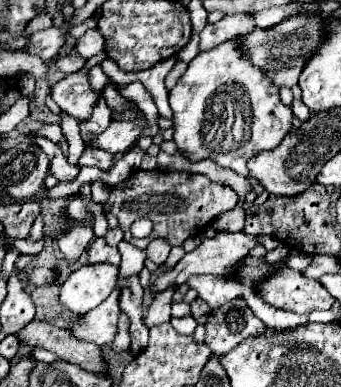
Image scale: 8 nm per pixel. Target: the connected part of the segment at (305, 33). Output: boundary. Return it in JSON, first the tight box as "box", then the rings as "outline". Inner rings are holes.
{"box":[240,16,324,88],"outline":[[[298,16],[286,22],[280,22],[270,30],[256,28],[250,36],[240,38],[240,42],[242,42],[242,50],[250,56],[250,60],[254,60],[258,68],[266,70],[266,76],[276,84],[276,88],[284,88],[284,86],[294,88],[298,84],[296,80],[298,80],[298,74],[302,72],[306,58],[314,52],[314,46],[322,42],[322,26],[324,22],[318,16],[310,16],[310,18]]]}

